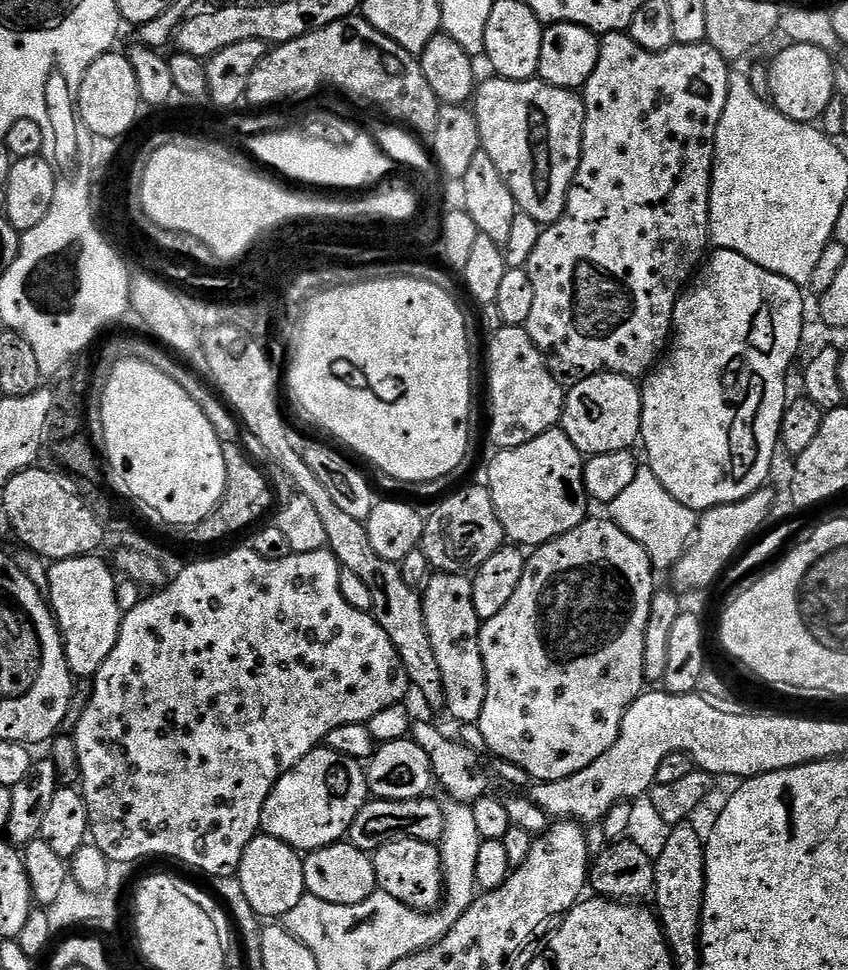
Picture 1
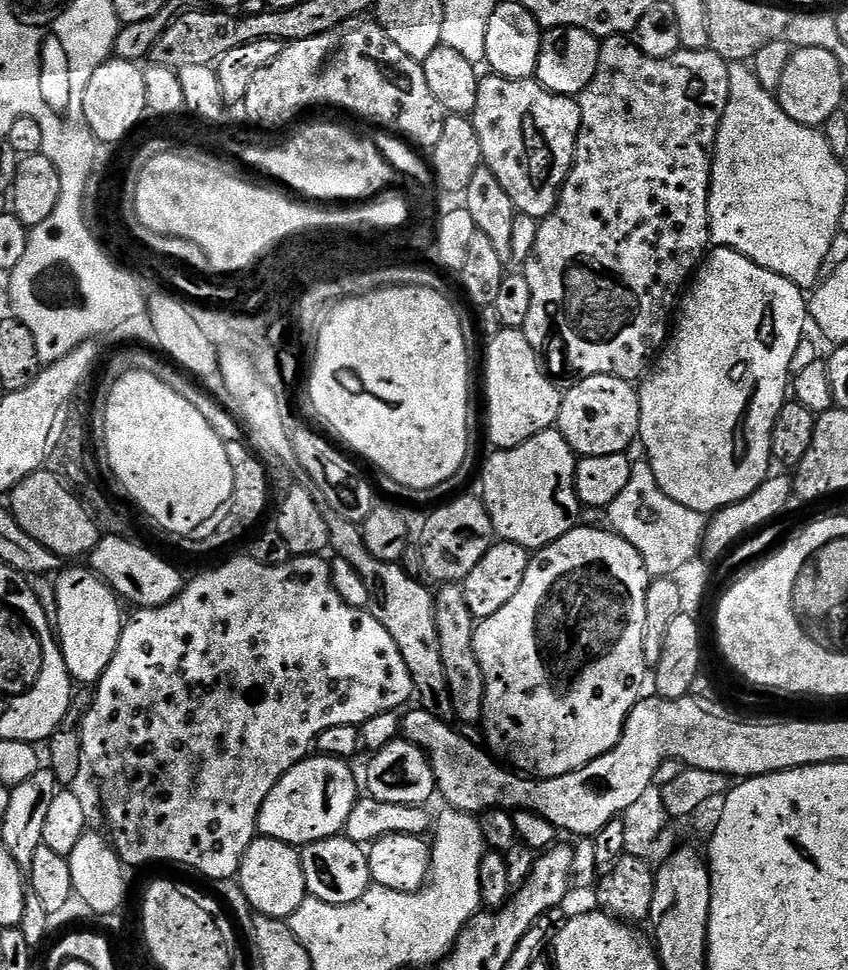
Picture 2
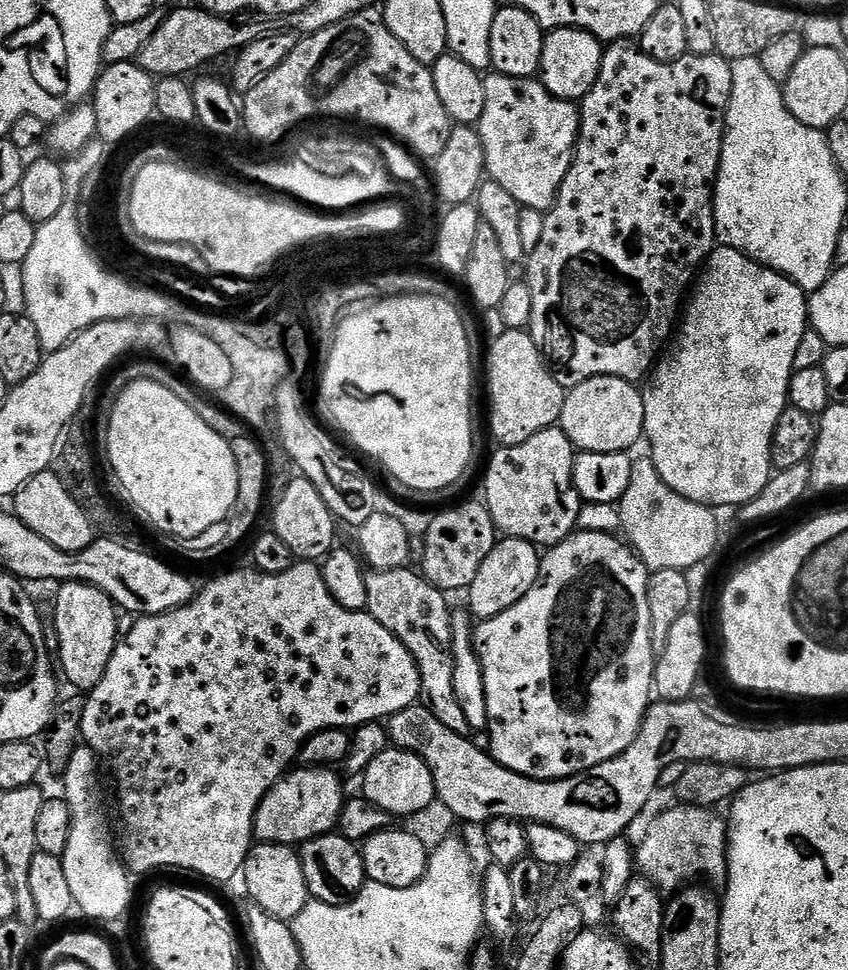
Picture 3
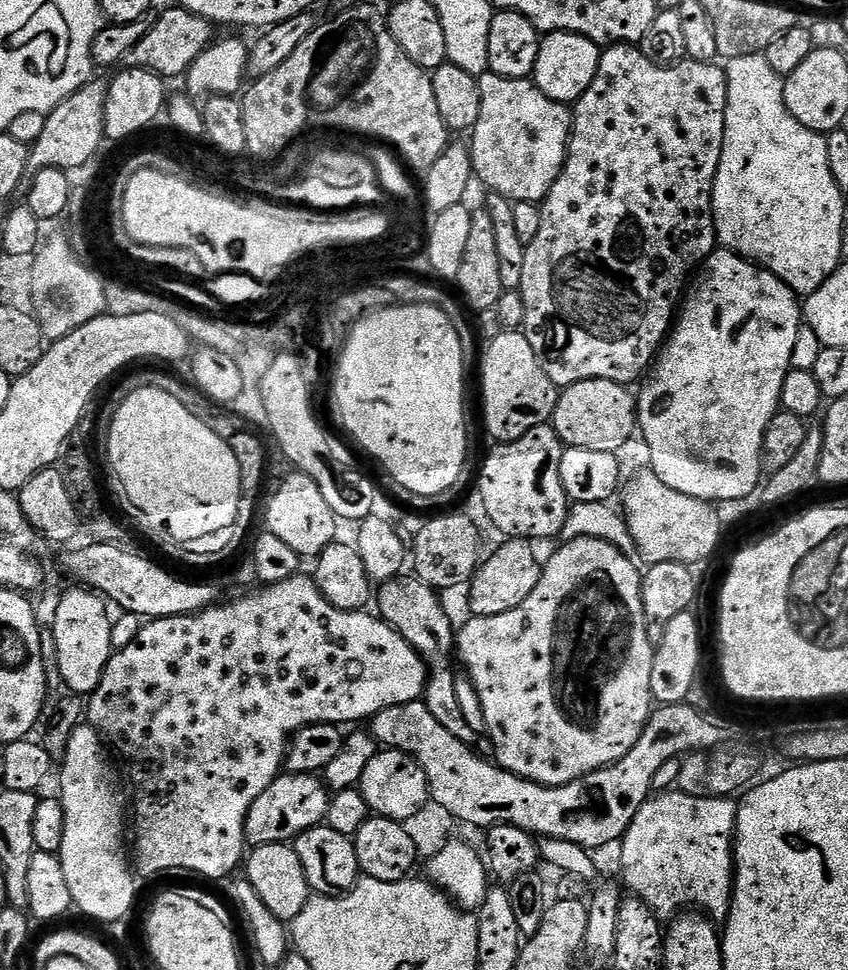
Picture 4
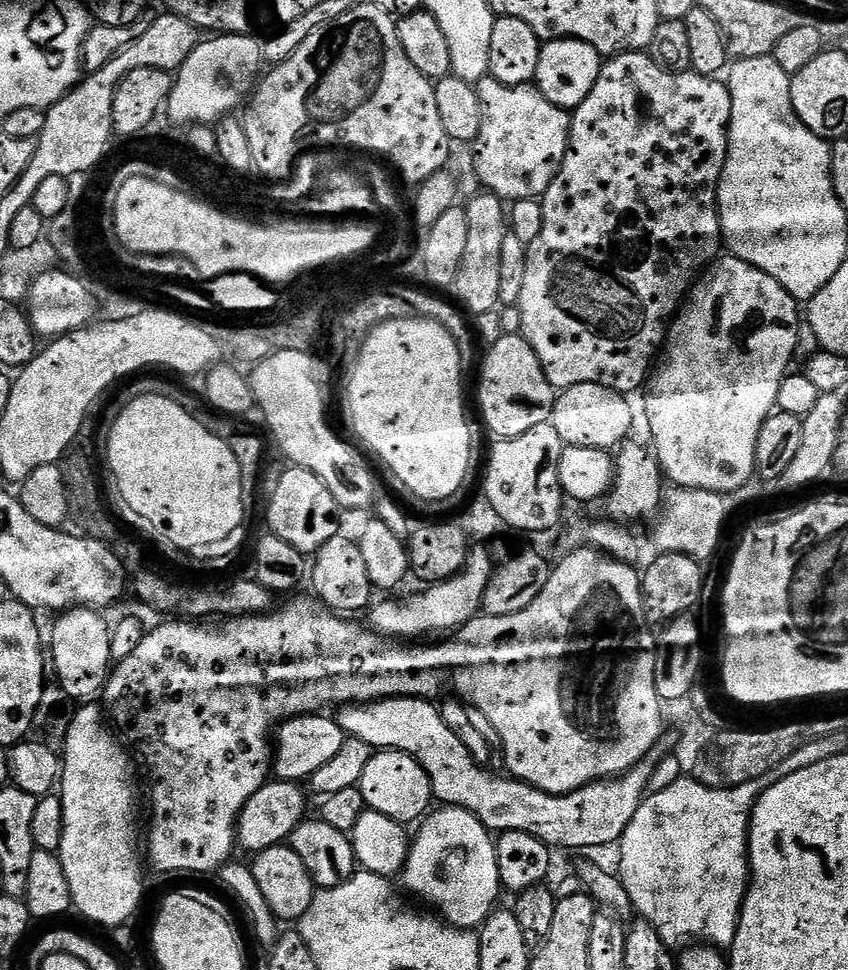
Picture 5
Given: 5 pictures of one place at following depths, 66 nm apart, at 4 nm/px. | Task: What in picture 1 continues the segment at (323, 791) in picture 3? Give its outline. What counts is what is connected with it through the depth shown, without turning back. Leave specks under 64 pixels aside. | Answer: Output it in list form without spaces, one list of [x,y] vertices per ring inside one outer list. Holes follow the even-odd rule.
[[[321,746],[278,778],[262,806],[260,826],[263,835],[286,842],[301,854],[317,852],[347,837],[358,810],[362,810],[369,799],[365,765]]]

